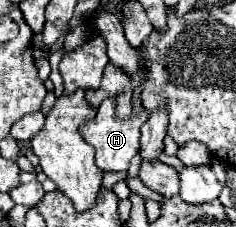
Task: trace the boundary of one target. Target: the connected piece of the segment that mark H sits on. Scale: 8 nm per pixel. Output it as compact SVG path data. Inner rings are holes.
M116 98L104 100L98 108L98 114L94 120L86 122L80 126L80 134L84 140L88 140L88 144L92 144L96 148L96 164L102 170L128 170L128 164L132 160L134 154L138 154L138 136L140 136L140 126L148 120L148 110L142 110L140 114L130 114L128 118L120 120L116 114Z

